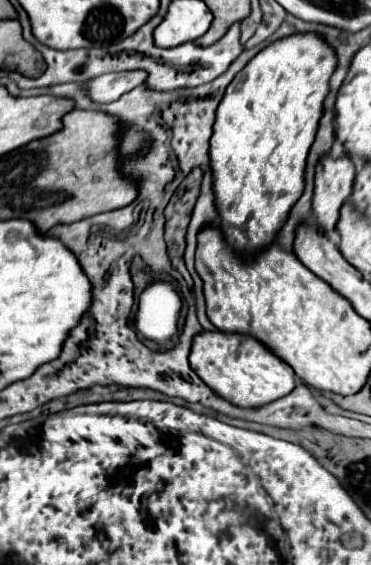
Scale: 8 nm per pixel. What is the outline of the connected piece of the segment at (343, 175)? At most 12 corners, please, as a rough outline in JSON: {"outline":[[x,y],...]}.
{"outline":[[324,153],[316,165],[312,209],[332,233],[352,191],[354,163]]}

